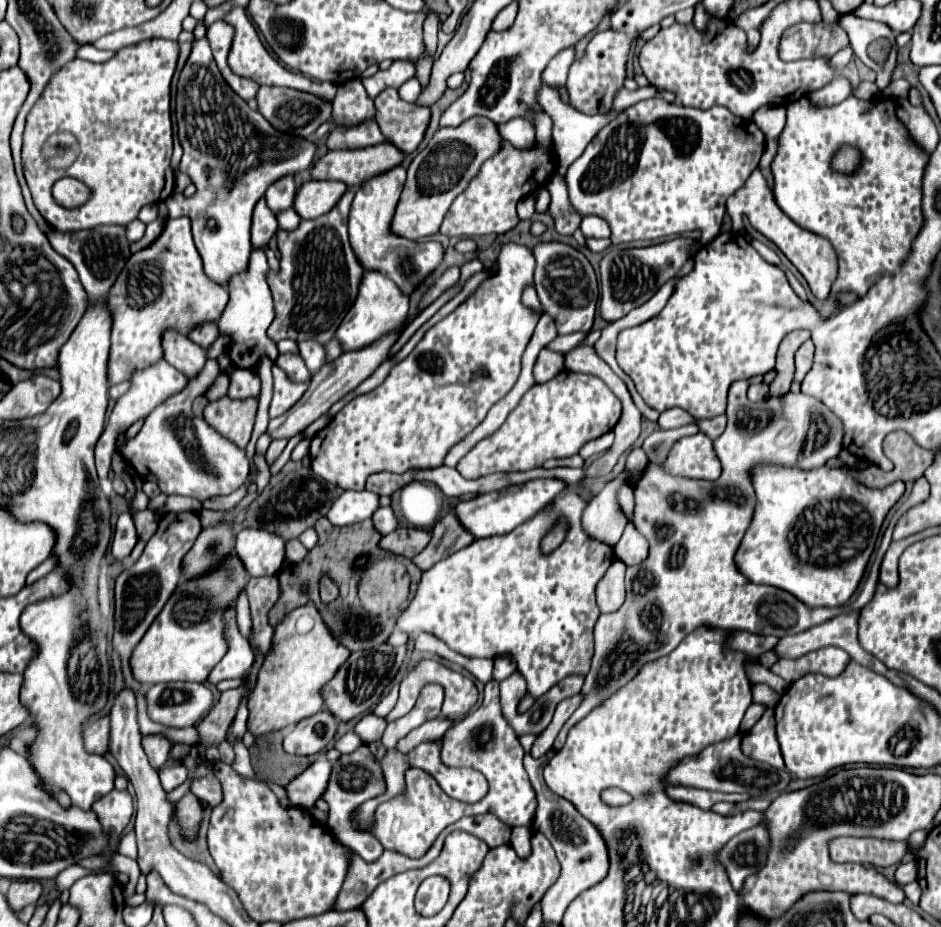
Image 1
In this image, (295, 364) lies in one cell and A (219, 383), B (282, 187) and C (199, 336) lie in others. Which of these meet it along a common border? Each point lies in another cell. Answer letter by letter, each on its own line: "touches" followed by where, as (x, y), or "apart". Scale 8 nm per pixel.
A: apart
B: apart
C: apart

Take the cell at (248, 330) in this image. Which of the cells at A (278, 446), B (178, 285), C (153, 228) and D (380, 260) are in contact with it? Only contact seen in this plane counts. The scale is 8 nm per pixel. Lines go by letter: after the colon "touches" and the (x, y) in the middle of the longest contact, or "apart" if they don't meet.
A: apart
B: touches (227, 303)
C: apart
D: apart

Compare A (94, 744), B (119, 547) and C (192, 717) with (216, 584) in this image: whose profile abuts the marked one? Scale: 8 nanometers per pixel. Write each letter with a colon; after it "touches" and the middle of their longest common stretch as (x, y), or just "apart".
A: apart
B: apart
C: touches (173, 681)

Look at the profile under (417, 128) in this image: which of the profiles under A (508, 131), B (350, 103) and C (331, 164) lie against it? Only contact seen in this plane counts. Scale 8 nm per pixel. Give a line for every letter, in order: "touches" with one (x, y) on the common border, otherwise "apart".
A: apart
B: touches (374, 107)
C: touches (396, 146)

